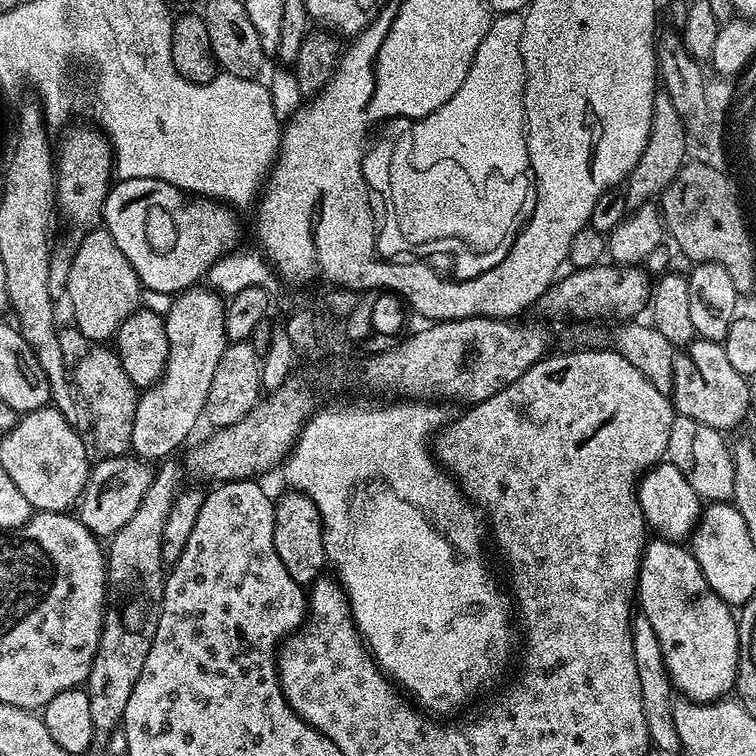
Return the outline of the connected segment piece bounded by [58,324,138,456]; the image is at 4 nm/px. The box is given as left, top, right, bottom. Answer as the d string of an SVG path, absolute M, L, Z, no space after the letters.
M75 325L61 327L58 330L62 356L66 358L72 381L80 392L80 397L88 403L90 417L90 440L100 454L104 456L123 456L132 447L134 434L134 410L138 399L138 390L126 370L122 370L120 357L111 347L90 340L82 335Z

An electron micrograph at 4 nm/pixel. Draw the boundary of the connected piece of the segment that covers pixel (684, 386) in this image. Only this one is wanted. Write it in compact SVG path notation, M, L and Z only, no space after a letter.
M693 339L692 343L683 345L682 350L677 351L676 359L673 360L672 365L674 366L674 374L672 375L670 399L673 409L683 419L702 422L714 430L728 434L731 433L731 428L738 427L750 415L747 376L738 374L738 370L734 370L732 363L726 359L726 350L721 341Z

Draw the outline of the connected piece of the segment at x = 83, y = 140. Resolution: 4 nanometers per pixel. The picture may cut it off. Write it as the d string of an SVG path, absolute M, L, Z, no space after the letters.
M99 127L72 128L64 136L64 141L58 146L58 171L56 175L56 201L58 212L68 219L72 228L77 228L77 233L83 234L99 225L104 215L104 203L108 197L108 190L114 183L114 153L107 136Z

